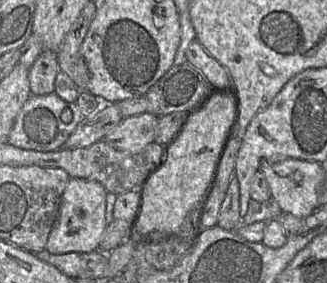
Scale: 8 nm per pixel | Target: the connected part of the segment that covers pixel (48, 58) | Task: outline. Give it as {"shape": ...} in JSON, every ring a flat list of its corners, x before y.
{"shape":[[43,50,29,69,30,95,43,96,55,92,59,71,57,53]]}

